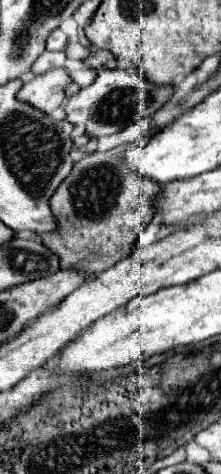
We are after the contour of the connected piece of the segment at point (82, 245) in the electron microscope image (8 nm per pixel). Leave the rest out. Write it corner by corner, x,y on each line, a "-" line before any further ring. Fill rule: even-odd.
123,147
111,149
107,153
93,153
91,157
75,163
71,175
59,185
59,189
51,197
51,209
57,219
55,233
45,233
43,243
47,247
53,247
55,253
61,257
61,267
75,269
83,273
85,277
95,277
103,271
107,271
111,265
119,263
121,259
129,257
137,237
143,233
143,229
153,219
151,211
151,199
161,189
159,183
149,181
133,171
129,171
123,165

